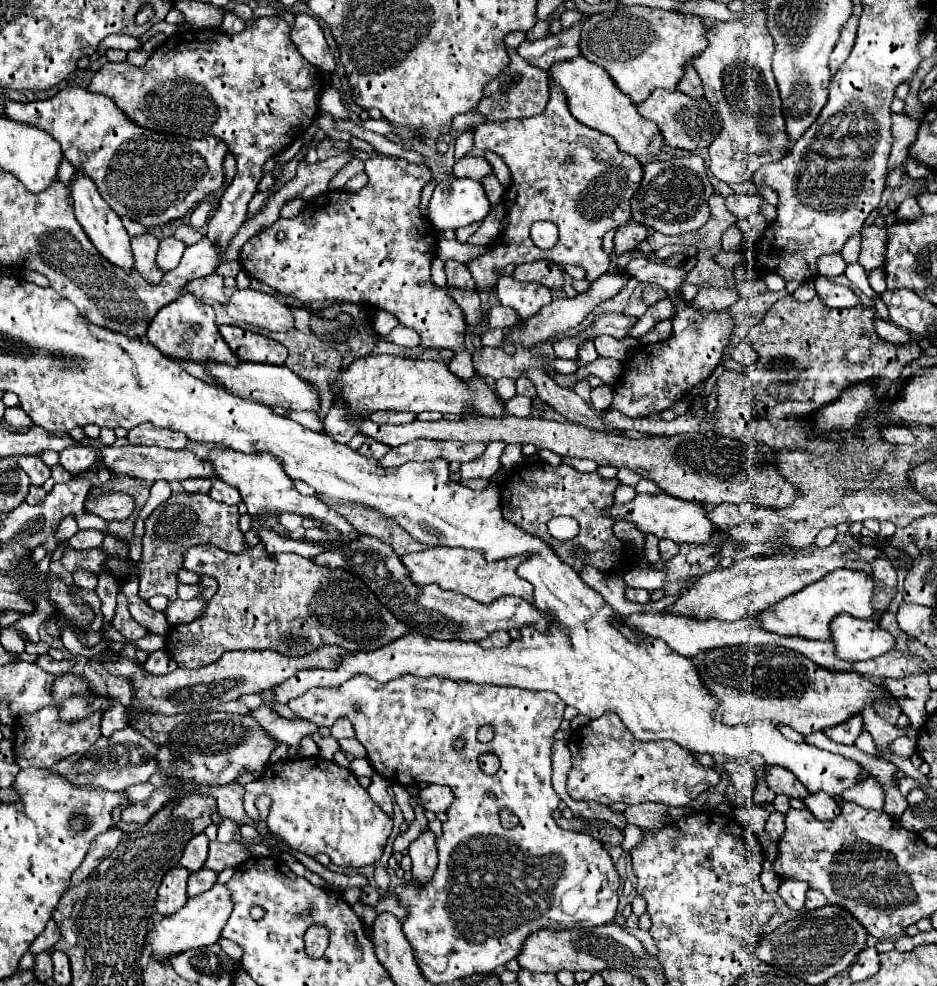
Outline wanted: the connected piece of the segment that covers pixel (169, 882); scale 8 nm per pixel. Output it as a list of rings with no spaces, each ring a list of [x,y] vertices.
[[[182,866],[166,872],[166,876],[158,888],[158,898],[156,898],[156,910],[162,916],[174,914],[178,908],[182,908],[188,902],[188,894],[186,894],[188,876],[190,876],[190,872]]]

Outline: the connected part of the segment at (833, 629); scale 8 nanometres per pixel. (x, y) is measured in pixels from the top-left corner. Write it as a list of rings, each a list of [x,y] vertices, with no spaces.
[[[840,614],[830,624],[830,640],[834,642],[834,652],[844,662],[860,662],[886,654],[894,638],[882,630],[872,620],[860,620],[850,614]]]

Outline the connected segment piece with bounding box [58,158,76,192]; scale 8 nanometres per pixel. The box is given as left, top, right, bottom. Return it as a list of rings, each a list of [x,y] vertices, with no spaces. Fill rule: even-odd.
[[[62,158],[62,166],[60,166],[60,172],[58,172],[58,178],[64,182],[64,186],[68,188],[68,192],[70,192],[70,184],[72,184],[72,180],[74,180],[74,174],[76,170],[74,170],[74,166],[70,166],[70,162],[66,162],[66,158]]]

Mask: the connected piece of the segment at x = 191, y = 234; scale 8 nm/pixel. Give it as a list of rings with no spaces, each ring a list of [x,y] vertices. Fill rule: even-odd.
[[[182,224],[182,226],[178,226],[178,230],[174,232],[174,238],[176,240],[182,240],[186,246],[190,246],[190,244],[196,244],[198,240],[200,240],[200,232],[198,230],[194,230],[192,226],[188,226],[188,224]]]

